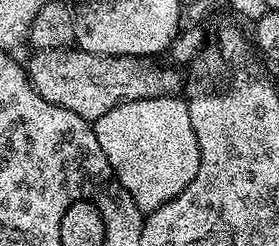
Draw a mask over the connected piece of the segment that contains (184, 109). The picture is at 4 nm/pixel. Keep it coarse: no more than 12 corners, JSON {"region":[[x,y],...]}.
{"region":[[188,100],[118,104],[94,123],[145,214],[200,165]]}

